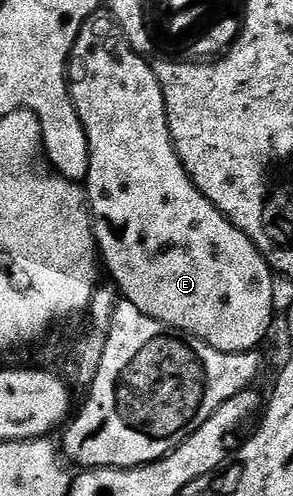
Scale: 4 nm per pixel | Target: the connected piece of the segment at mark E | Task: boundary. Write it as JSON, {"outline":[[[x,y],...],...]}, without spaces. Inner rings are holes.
{"outline":[[[93,18],[85,24],[80,32],[76,44],[72,47],[72,59],[68,61],[68,83],[72,93],[72,101],[78,110],[78,118],[86,130],[86,138],[90,146],[90,174],[86,181],[86,191],[90,211],[97,221],[100,220],[108,228],[102,226],[96,228],[96,243],[99,255],[102,257],[103,267],[110,275],[116,279],[116,284],[120,287],[120,296],[123,299],[134,302],[142,314],[154,318],[159,324],[163,324],[169,330],[175,330],[194,340],[201,340],[209,344],[214,350],[219,352],[251,352],[259,349],[260,343],[264,340],[264,335],[272,328],[272,316],[276,312],[274,306],[274,290],[272,281],[274,273],[264,261],[264,255],[254,246],[254,242],[242,230],[238,230],[228,221],[228,217],[222,215],[217,208],[208,201],[207,198],[194,186],[194,182],[188,177],[188,172],[182,166],[178,158],[175,146],[172,145],[172,135],[168,125],[168,115],[166,114],[166,102],[162,98],[162,86],[156,77],[155,67],[145,57],[132,49],[128,44],[128,39],[120,31],[115,20],[111,18]]]}

